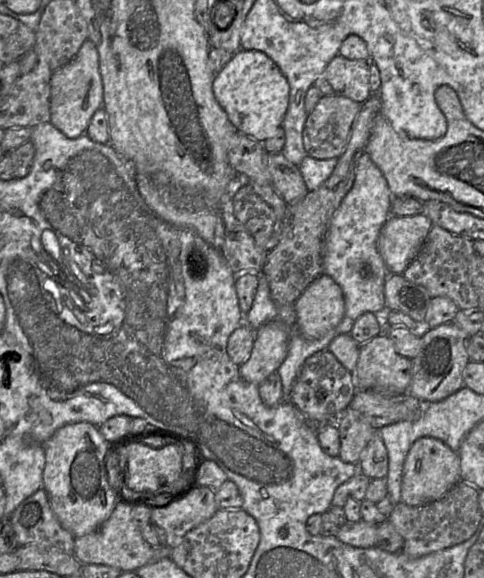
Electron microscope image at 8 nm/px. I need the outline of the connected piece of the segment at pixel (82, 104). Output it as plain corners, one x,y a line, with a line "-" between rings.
87,39
76,55
51,77
50,123
67,138
85,134
94,113
103,106
103,84
99,70
99,55
95,44

